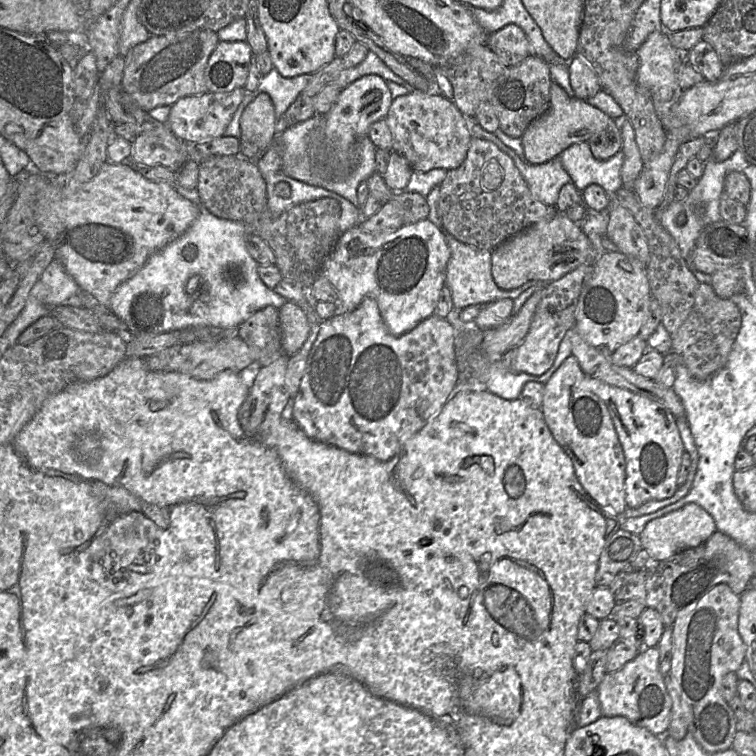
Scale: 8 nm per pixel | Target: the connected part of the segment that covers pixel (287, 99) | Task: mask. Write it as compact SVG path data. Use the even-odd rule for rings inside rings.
M273 67L268 74L263 76L258 87L250 92L251 98L245 107L259 94L266 93L272 100L276 119L279 119L306 87L311 76L312 74L303 74L285 78Z

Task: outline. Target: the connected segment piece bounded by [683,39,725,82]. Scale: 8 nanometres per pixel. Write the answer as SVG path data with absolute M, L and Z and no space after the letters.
M701 39L683 55L684 59L699 71L705 80L714 82L722 77L725 66L712 46L705 40Z

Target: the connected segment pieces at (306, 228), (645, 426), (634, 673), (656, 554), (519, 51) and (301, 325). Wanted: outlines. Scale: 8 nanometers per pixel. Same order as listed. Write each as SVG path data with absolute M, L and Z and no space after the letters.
M236 155L236 156L213 156L213 157L207 157L202 159L199 162L199 176L198 176L198 182L196 187L199 196L201 198L201 202L203 205L215 216L223 219L229 219L229 220L235 220L235 221L242 221L246 223L249 227L252 233L260 236L273 250L276 261L275 265L279 269L283 280L286 280L287 282L295 283L306 290L309 291L310 286L312 285L315 278L318 276L319 269L325 259L328 257L328 255L332 252L338 237L340 236L340 233L338 231L338 220L341 214L341 206L340 203L333 199L333 198L321 198L314 201L304 202L301 204L298 204L284 213L280 214L279 216L274 216L268 209L267 206L267 188L266 188L266 182L264 177L261 175L256 162L250 159L246 159L242 155Z
M585 376L584 387L606 405L621 443L625 458L625 500L629 508L671 497L676 489L677 474L684 446L675 417L662 405L624 388Z
M643 648L631 661L615 672L606 672L598 685L602 716L623 716L631 723L646 728L656 736L667 733L671 719L672 700L666 690L664 676L659 670L659 650Z
M687 503L675 511L648 522L638 536L641 540L642 548L652 558L663 561L683 549L694 548L703 544L716 530L713 517L705 509L698 504Z
M515 24L490 33L486 45L506 67L514 66L530 55L529 41L525 32Z
M286 302L279 309L281 346L284 354L298 352L306 341L310 326L306 313L293 302Z

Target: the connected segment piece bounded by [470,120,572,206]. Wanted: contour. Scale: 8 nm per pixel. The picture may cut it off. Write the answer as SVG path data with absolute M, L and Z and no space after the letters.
M475 120L470 122L470 134L472 137L493 142L502 152L507 154L513 160L532 195L546 205L555 206L562 186L572 182L563 168L559 156L546 163L532 165L520 158L494 133L484 130Z

